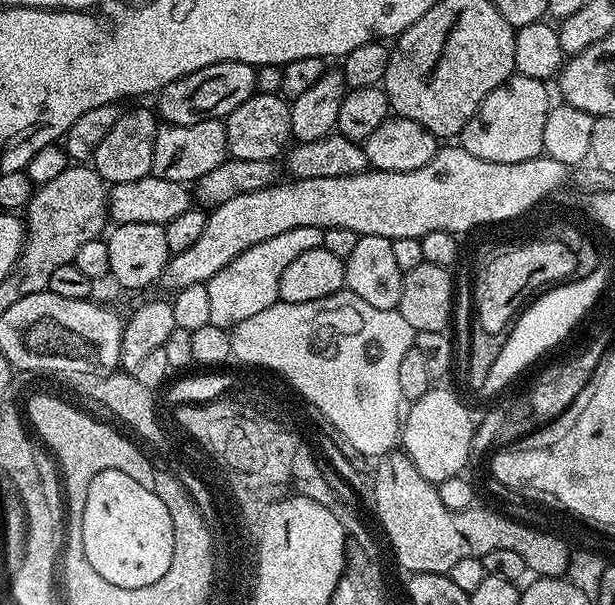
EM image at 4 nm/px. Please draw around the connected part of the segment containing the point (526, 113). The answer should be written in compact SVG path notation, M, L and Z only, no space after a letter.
M513 73L474 112L458 135L459 145L466 152L482 160L498 164L518 164L522 160L538 158L544 154L542 128L546 128L546 116L550 109L548 90L543 81Z

